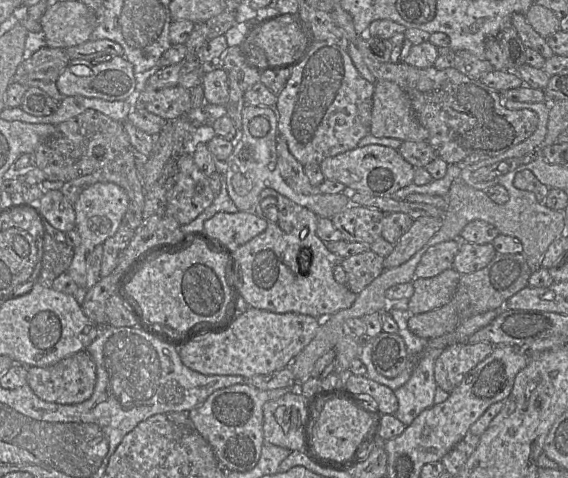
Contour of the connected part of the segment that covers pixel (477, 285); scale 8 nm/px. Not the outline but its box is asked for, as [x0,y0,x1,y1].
[408,252,532,340]

